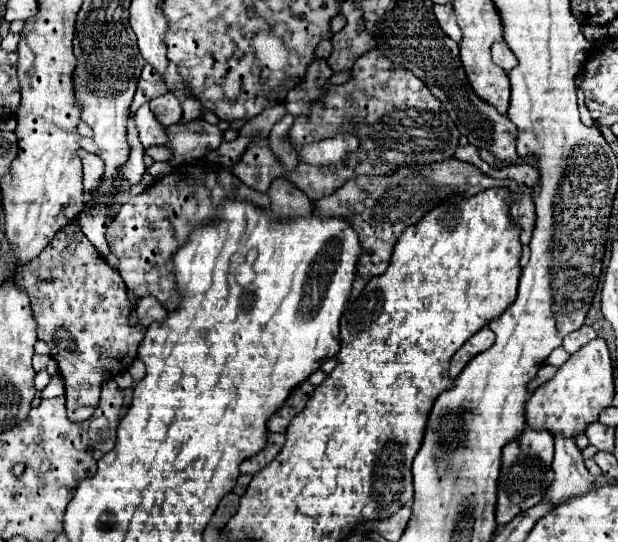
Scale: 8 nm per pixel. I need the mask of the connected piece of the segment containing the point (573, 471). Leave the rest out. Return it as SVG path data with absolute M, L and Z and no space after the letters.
M556 434L554 440L556 440L556 454L552 468L556 472L556 478L546 492L546 498L550 502L560 504L572 496L586 494L590 490L590 484L594 482L594 476L590 476L590 472L586 470L580 448L572 438Z

